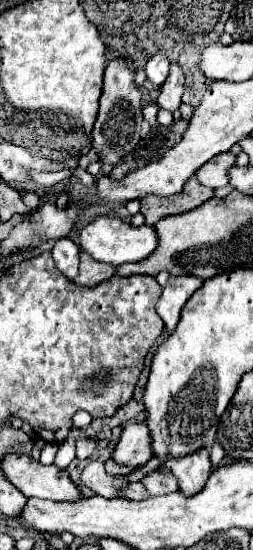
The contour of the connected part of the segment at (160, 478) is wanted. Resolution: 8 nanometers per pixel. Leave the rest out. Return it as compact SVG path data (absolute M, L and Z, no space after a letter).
M151 471L141 481L149 493L173 493L177 491L177 481L167 471Z

